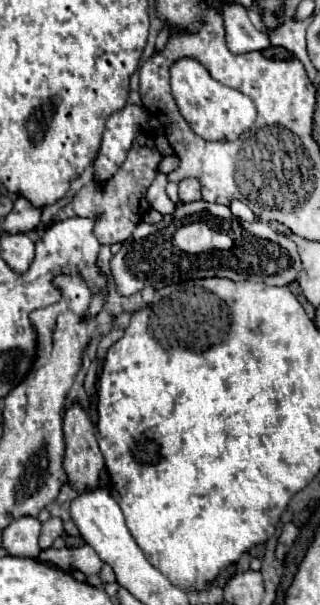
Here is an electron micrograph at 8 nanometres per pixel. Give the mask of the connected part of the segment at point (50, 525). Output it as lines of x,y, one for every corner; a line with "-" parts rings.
50,517
46,523
42,523
42,531
40,531
40,547
48,549
52,547
52,541
56,537
60,537
64,533
62,521
58,517

